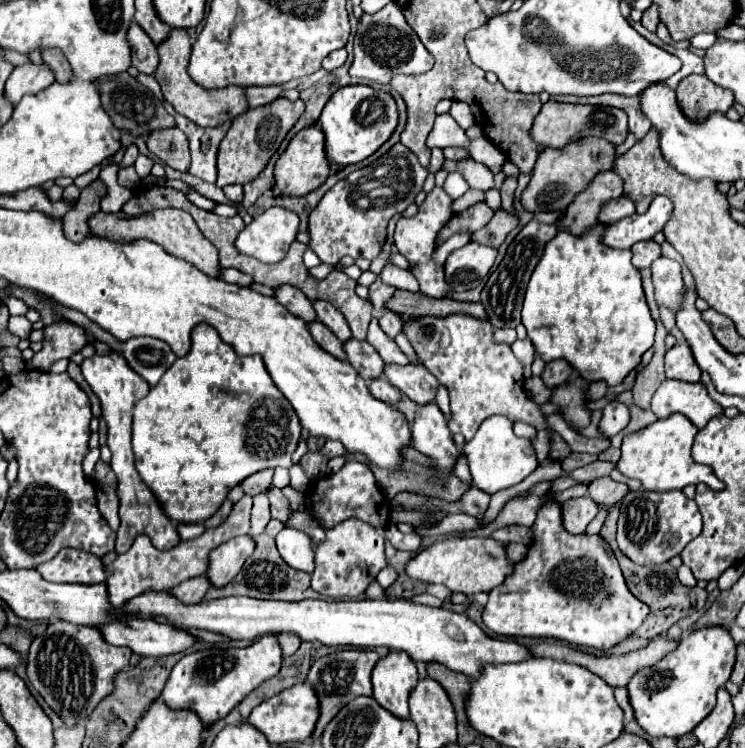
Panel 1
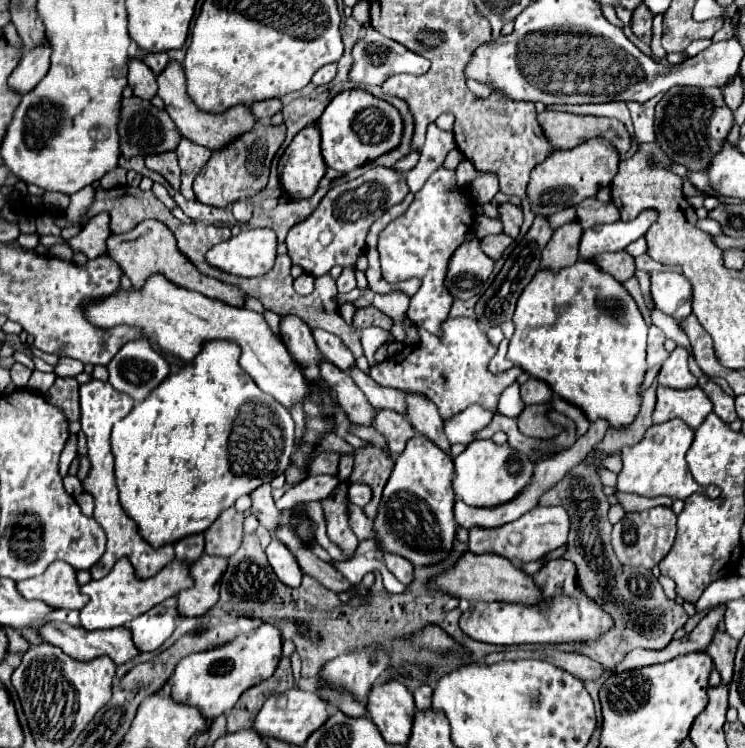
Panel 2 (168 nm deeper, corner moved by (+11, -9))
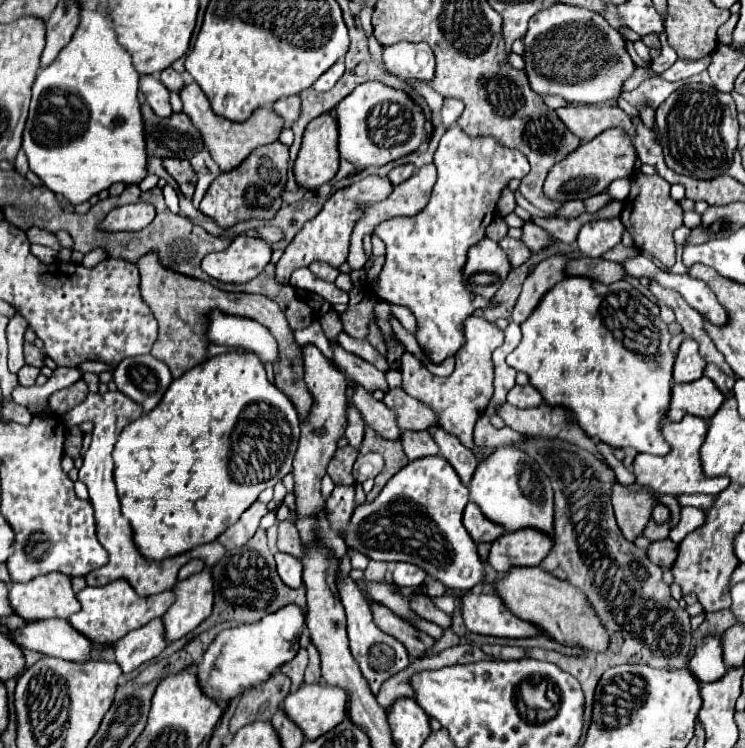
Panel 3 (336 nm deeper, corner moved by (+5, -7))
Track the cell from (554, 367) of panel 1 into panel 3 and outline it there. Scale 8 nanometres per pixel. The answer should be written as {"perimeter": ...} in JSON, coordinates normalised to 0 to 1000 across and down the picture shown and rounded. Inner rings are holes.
{"perimeter":[[[707,513],[707,516],[686,519],[686,524],[681,527],[681,537],[694,545],[715,545],[715,543],[729,540],[729,529],[723,527],[723,521],[718,521],[713,513]]]}

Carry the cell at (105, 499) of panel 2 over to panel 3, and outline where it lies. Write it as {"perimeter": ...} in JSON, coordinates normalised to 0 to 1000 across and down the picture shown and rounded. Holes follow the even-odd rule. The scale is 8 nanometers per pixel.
{"perimeter":[[[157,521],[157,524],[141,524],[141,527],[133,527],[133,524],[119,527],[106,543],[101,543],[95,551],[83,556],[83,561],[90,572],[117,563],[125,564],[125,588],[122,588],[119,602],[111,610],[111,623],[106,626],[106,642],[119,655],[122,674],[128,679],[133,725],[146,738],[146,751],[138,759],[130,759],[122,767],[117,767],[114,775],[119,783],[125,783],[125,781],[144,781],[144,778],[152,778],[157,773],[168,773],[184,789],[184,794],[197,797],[197,794],[211,794],[211,791],[219,791],[224,786],[232,786],[238,778],[240,759],[246,754],[251,754],[254,749],[270,746],[275,751],[275,757],[281,759],[281,757],[289,757],[289,751],[294,751],[294,746],[299,746],[303,735],[299,730],[294,730],[294,725],[283,725],[283,727],[272,727],[272,730],[264,730],[259,735],[251,735],[246,741],[238,741],[232,746],[221,746],[219,751],[200,751],[200,749],[192,749],[187,743],[181,722],[179,722],[176,701],[162,687],[162,674],[157,666],[154,644],[152,644],[149,604],[152,604],[152,594],[160,583],[160,575],[165,575],[176,561],[184,561],[189,553],[192,553],[192,545],[184,537],[179,537],[176,532],[170,532],[165,524]]]}

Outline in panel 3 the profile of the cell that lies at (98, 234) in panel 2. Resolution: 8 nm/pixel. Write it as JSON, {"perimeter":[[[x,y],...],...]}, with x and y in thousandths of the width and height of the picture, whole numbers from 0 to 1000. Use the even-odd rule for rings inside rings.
{"perimeter":[[[125,332],[122,337],[114,340],[111,353],[114,353],[114,356],[128,356],[128,353],[133,353],[133,350],[141,348],[141,345],[144,345],[144,334],[138,334],[138,332]]]}

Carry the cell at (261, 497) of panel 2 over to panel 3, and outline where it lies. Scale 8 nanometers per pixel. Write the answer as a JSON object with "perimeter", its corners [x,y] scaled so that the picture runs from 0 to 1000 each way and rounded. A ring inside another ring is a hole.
{"perimeter":[[[377,695],[374,698],[374,717],[372,717],[372,733],[377,738],[393,741],[396,746],[404,746],[404,725],[401,725],[401,714],[399,706],[391,695]]]}

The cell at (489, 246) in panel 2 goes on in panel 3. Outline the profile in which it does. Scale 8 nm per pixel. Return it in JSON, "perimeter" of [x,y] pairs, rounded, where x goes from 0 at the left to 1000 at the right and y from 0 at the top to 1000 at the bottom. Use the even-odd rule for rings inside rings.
{"perimeter":[[[678,316],[675,321],[670,321],[670,329],[672,329],[672,334],[681,340],[683,350],[689,353],[689,358],[699,356],[699,353],[713,342],[710,332],[707,332],[699,321],[691,321],[691,318],[686,318],[686,316]]]}

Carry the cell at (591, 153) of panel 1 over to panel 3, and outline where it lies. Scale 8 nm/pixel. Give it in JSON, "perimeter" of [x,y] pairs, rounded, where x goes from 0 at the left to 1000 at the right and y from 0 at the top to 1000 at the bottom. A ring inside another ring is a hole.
{"perimeter":[[[834,171],[807,176],[801,184],[791,190],[780,190],[774,201],[769,201],[761,211],[756,211],[756,217],[748,217],[737,227],[734,243],[729,246],[729,257],[734,259],[734,265],[745,270],[761,270],[772,265],[785,267],[791,262],[807,259],[823,241],[842,238],[850,230],[852,211],[855,206],[847,195],[842,176],[836,176]]]}

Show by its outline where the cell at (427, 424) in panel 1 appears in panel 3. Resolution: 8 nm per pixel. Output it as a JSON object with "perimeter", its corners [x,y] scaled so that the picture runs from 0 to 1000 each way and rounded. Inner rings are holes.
{"perimeter":[[[595,610],[560,612],[538,626],[498,674],[477,676],[460,722],[501,749],[552,751],[597,783],[627,789],[648,773],[638,725],[619,698],[627,671],[627,650]]]}

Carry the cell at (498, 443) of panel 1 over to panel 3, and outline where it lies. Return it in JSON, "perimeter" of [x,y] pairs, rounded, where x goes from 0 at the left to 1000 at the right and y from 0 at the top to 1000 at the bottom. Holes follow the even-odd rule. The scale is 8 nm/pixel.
{"perimeter":[[[691,596],[664,599],[654,612],[640,618],[630,644],[630,663],[656,695],[675,701],[681,709],[713,703],[729,711],[742,711],[742,655],[737,639],[718,623],[718,615],[713,615],[707,604]]]}

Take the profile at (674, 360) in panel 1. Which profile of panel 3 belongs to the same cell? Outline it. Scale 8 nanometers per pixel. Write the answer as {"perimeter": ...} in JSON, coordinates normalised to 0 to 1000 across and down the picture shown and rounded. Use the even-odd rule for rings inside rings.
{"perimeter":[[[919,452],[911,463],[906,489],[903,489],[903,511],[930,511],[944,503],[946,481],[938,476],[936,457],[928,452]]]}

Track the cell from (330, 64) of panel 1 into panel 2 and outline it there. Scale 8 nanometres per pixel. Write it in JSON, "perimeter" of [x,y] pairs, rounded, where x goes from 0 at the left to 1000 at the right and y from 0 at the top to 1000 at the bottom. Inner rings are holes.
{"perimeter":[[[447,83],[447,86],[442,86],[442,88],[434,88],[434,91],[428,91],[426,96],[423,96],[423,102],[420,102],[420,112],[423,115],[431,115],[431,112],[442,112],[447,104],[450,104],[450,99],[452,99],[452,86]]]}

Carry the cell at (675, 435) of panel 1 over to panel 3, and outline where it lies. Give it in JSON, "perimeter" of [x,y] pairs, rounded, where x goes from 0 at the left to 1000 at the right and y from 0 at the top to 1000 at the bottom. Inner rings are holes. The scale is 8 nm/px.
{"perimeter":[[[917,556],[914,564],[895,564],[890,570],[890,586],[901,596],[898,607],[893,610],[877,610],[877,607],[855,607],[850,618],[850,634],[852,644],[871,650],[882,660],[901,660],[901,663],[914,663],[914,660],[968,660],[979,650],[976,636],[962,636],[962,639],[949,639],[941,628],[941,615],[938,615],[938,599],[946,588],[949,580],[949,564],[944,559],[933,556]]]}

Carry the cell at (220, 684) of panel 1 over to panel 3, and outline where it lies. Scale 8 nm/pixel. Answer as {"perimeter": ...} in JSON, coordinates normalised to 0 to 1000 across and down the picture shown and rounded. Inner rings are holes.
{"perimeter":[[[388,807],[372,818],[358,821],[342,834],[326,840],[299,842],[278,866],[270,885],[264,888],[264,909],[275,930],[291,941],[305,941],[307,936],[323,930],[329,922],[364,906],[366,896],[393,882],[401,869],[401,850],[407,842],[409,821],[401,810]]]}

